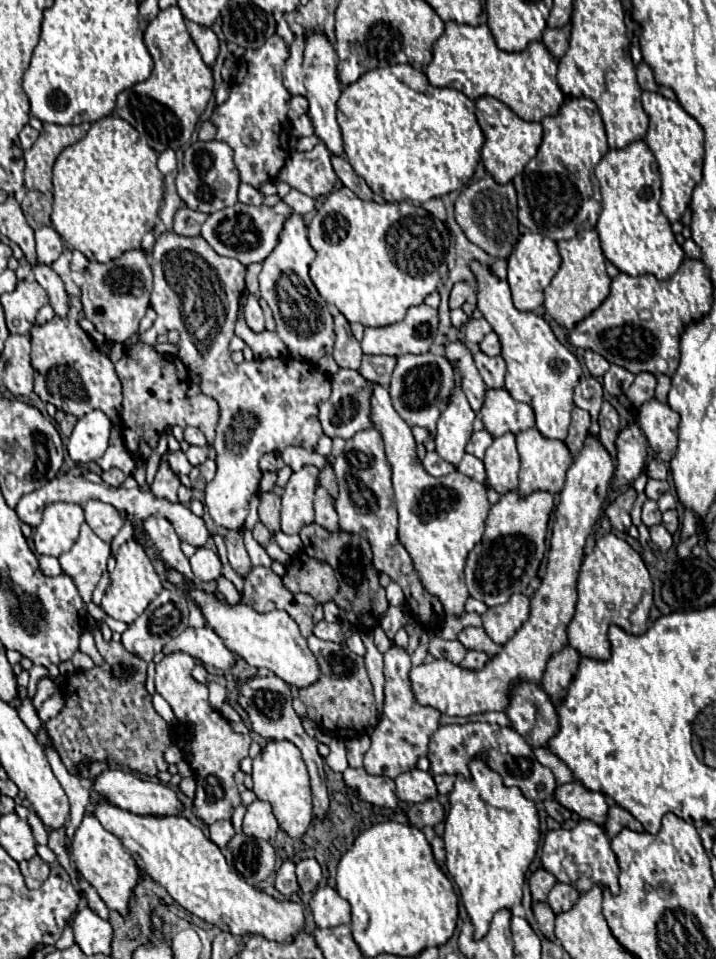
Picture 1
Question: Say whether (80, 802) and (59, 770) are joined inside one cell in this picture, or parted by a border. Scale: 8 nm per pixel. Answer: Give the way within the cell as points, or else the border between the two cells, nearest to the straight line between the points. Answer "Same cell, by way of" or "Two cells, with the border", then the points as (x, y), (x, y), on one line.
Same cell, by way of (72, 785)

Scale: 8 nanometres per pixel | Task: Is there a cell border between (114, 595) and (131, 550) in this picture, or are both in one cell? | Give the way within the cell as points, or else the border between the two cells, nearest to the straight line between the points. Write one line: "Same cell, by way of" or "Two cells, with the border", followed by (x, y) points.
Same cell, by way of (129, 569)

